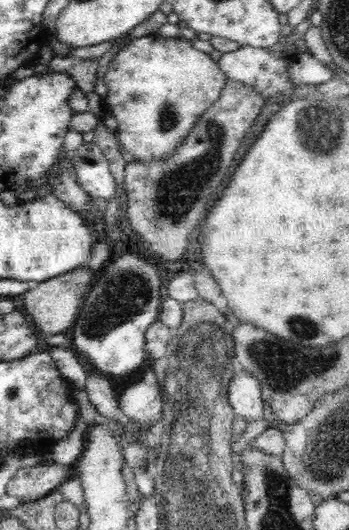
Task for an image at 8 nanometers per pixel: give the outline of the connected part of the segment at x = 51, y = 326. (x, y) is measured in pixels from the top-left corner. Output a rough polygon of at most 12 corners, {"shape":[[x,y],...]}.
{"shape":[[84,265],[24,293],[39,335],[74,327],[95,271]]}

